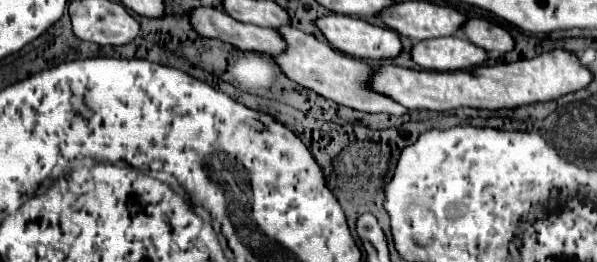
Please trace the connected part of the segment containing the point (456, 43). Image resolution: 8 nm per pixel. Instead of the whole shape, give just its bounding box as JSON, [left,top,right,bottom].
[410,35,486,71]

